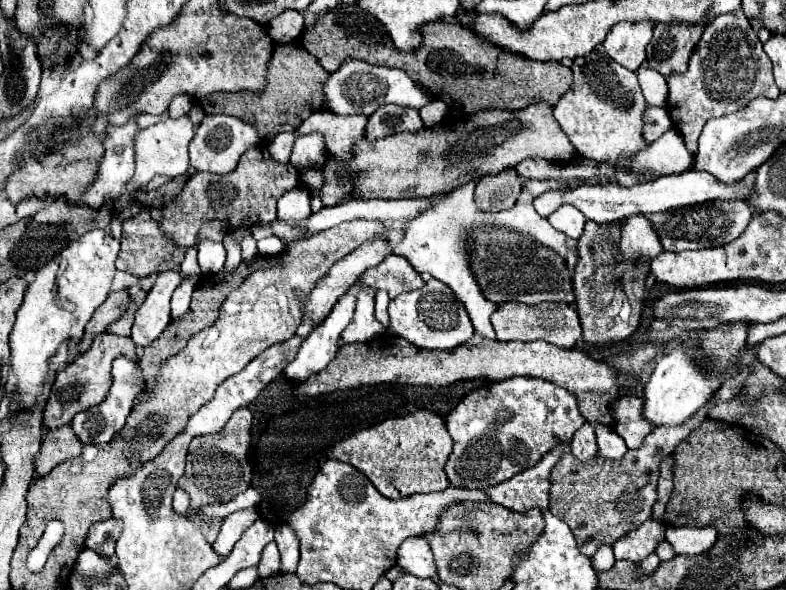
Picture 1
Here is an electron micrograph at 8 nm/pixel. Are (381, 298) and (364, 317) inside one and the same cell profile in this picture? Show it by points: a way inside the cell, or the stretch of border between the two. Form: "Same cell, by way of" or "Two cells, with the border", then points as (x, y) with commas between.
Two cells, with the border (377, 292), (376, 296), (374, 297), (375, 316), (376, 319), (382, 325), (385, 325), (387, 328)

